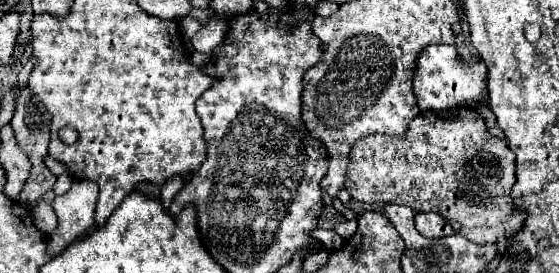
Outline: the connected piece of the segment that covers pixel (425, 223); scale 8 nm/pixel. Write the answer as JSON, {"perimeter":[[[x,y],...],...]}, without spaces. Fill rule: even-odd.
{"perimeter":[[[416,213],[414,217],[416,221],[416,229],[426,235],[426,237],[446,237],[446,235],[454,235],[452,225],[440,217],[438,213]]]}

